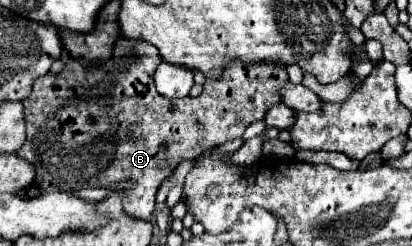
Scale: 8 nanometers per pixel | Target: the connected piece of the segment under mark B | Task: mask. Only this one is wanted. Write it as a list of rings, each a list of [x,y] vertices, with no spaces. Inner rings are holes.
[[[122,36],[114,46],[114,56],[106,64],[82,66],[78,60],[68,60],[60,74],[46,74],[34,82],[30,98],[24,100],[28,138],[18,156],[36,168],[36,184],[42,192],[74,192],[82,188],[122,190],[124,210],[134,218],[150,220],[156,206],[156,192],[172,176],[176,166],[212,146],[242,136],[246,126],[264,120],[270,106],[282,102],[280,88],[288,82],[282,64],[232,62],[220,80],[208,78],[204,82],[198,98],[186,96],[168,102],[154,86],[154,72],[160,62],[162,58],[154,46]],[[122,182],[130,182],[132,186],[122,188]]]

